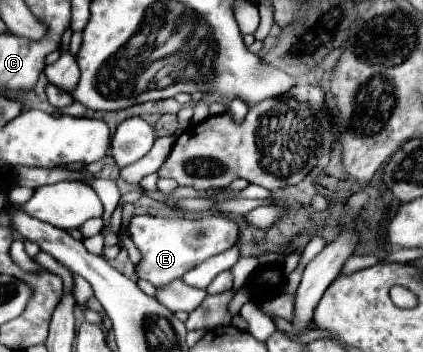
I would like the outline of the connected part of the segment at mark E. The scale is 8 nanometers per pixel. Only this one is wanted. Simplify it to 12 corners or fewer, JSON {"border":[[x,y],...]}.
{"border":[[132,217],[136,269],[156,289],[228,251],[238,225]]}

